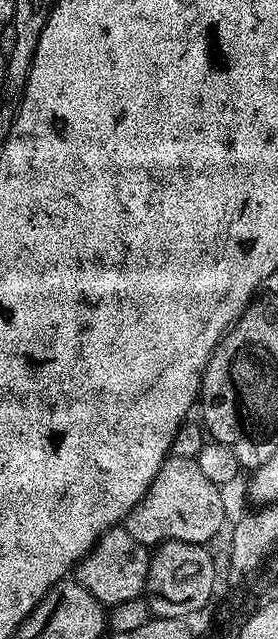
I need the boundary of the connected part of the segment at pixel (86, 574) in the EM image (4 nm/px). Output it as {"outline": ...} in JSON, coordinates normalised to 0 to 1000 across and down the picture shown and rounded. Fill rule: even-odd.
{"outline":[[[446,825],[392,828],[338,851],[320,869],[273,886],[273,908],[374,950],[414,950],[460,939],[489,939],[525,928],[547,865],[529,854],[489,850]]]}

